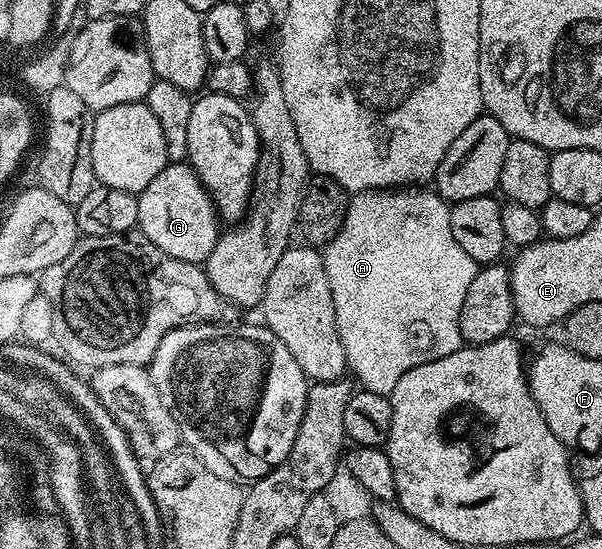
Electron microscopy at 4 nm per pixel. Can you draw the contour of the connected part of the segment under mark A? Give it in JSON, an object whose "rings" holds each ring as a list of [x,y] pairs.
{"rings":[[[426,188],[356,192],[347,202],[347,214],[337,235],[321,253],[332,292],[336,327],[347,357],[346,368],[355,372],[362,388],[374,393],[390,395],[405,371],[455,353],[464,344],[459,334],[459,316],[477,266],[453,239],[448,202],[438,193],[426,193],[423,189]]]}

